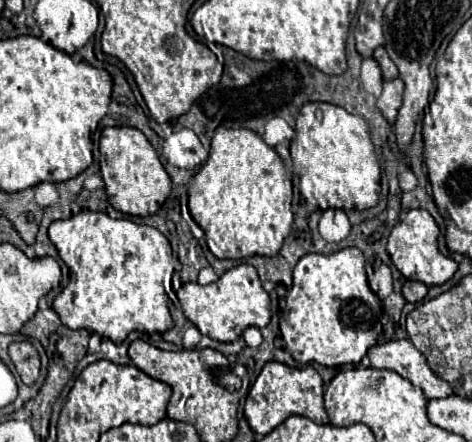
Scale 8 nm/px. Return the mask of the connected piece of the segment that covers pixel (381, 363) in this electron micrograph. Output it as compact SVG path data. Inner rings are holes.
M391 340L369 350L369 360L373 368L393 370L407 378L411 384L423 388L429 400L447 398L453 394L449 384L439 378L425 362L425 356L411 344L411 340Z

